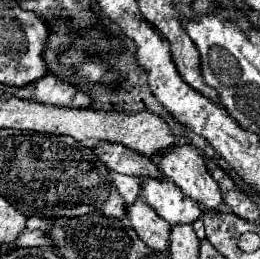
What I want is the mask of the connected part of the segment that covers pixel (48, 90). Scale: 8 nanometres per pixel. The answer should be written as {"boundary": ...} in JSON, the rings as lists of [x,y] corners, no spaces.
{"boundary":[[[52,75],[42,77],[36,83],[34,91],[36,91],[38,103],[44,103],[44,105],[80,109],[80,107],[90,107],[90,103],[92,103],[92,99],[88,95],[84,95],[82,91],[74,89],[66,81],[60,81],[60,79],[52,77]]]}

